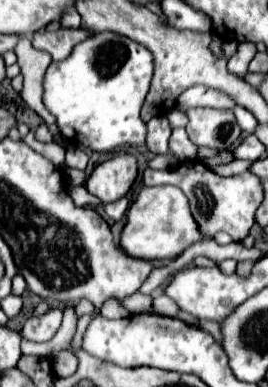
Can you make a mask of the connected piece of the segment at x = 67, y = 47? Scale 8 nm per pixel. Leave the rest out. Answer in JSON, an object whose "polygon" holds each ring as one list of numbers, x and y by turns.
{"polygon":[[64,27,60,31,38,31,38,33,34,33,32,45,36,49,48,51,54,57,54,61,62,61,88,35,90,33,84,29,64,29]]}

